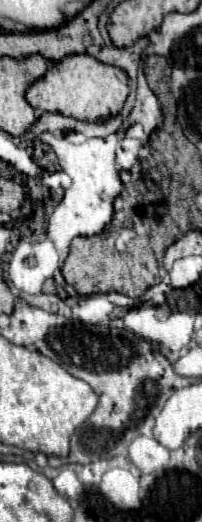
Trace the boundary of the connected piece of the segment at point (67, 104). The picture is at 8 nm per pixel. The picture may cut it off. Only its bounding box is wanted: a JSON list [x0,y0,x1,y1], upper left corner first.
[26,54,128,122]

